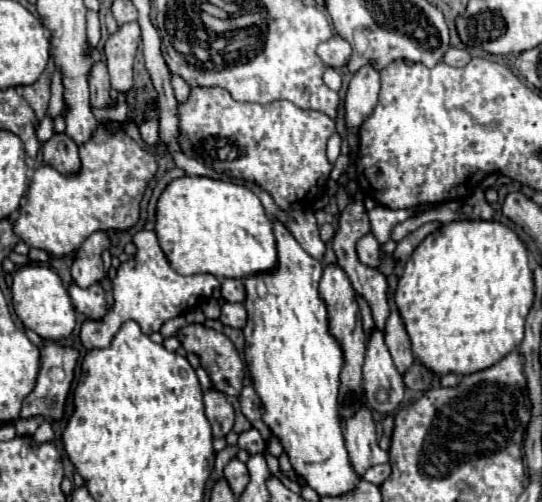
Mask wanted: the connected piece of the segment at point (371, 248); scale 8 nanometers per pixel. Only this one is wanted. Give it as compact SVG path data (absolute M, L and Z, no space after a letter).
M365 235L357 241L357 255L359 255L359 261L377 269L379 263L381 263L381 245L379 241L375 239L375 235Z

